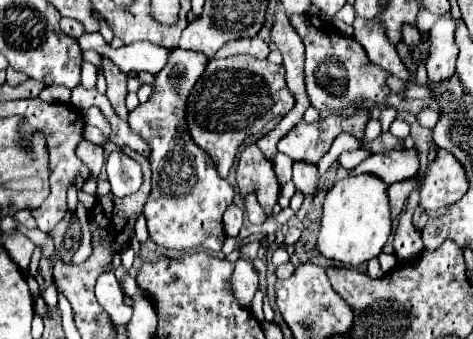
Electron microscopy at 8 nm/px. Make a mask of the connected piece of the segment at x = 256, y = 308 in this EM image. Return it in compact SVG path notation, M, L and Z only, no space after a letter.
M258 290L251 304L251 312L255 316L255 318L259 320L259 322L265 320L264 313L263 313L263 297L264 297L263 292L261 290Z

